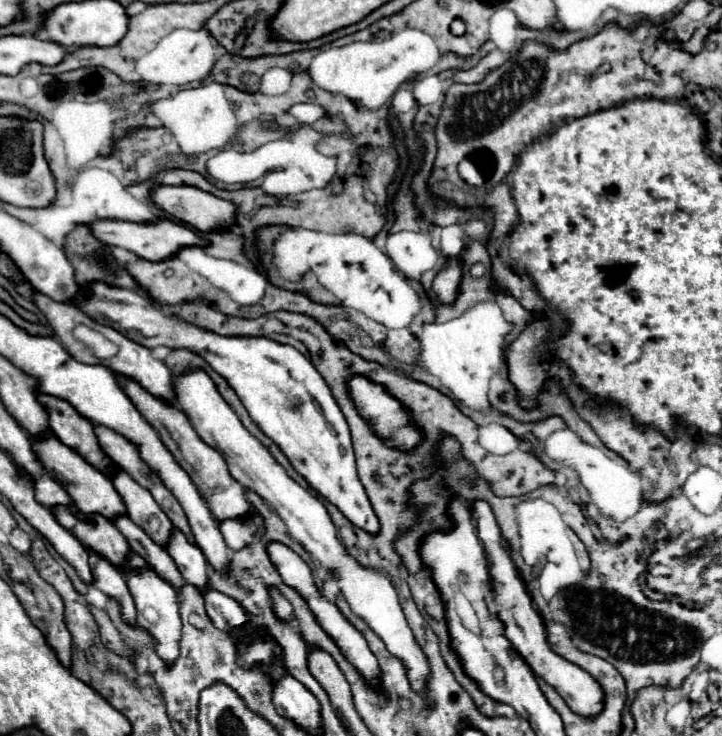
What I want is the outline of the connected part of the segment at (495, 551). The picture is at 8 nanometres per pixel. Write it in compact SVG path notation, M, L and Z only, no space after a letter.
M483 501L473 503L473 511L471 511L473 523L477 525L477 535L485 547L487 559L491 563L491 575L493 575L493 603L495 603L495 611L499 615L499 619L505 623L505 633L509 637L509 641L513 643L513 647L525 657L525 661L531 665L533 673L541 679L545 679L551 687L557 689L557 693L565 699L565 703L571 707L573 713L583 715L583 717L591 717L591 715L599 715L599 711L603 711L603 687L599 687L599 683L595 683L595 679L591 679L591 675L587 675L583 669L579 669L577 665L569 663L567 659L563 659L561 655L557 655L551 645L549 645L549 637L543 625L541 615L533 609L531 605L531 597L523 585L523 581L517 575L517 569L509 557L509 553L505 551L501 537L499 537L499 527L495 523L495 517L491 513L491 507Z

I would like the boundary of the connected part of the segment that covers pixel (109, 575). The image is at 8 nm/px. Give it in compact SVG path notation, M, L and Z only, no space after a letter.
M87 551L87 553L89 553L91 575L93 575L91 585L109 597L115 597L123 607L123 619L133 625L135 623L135 605L127 591L125 575L121 571L115 571L115 567L111 567L111 563L107 563L107 559L103 559L101 555L95 555L95 551Z

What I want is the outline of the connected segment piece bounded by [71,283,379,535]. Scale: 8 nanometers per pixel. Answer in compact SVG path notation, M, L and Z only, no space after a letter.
M95 283L95 287L83 287L83 291L87 291L87 299L83 299L83 303L75 303L75 299L71 299L71 305L81 309L87 317L95 319L97 323L113 327L119 333L123 333L125 337L129 337L135 343L145 345L149 349L153 349L157 345L165 345L165 347L187 347L195 353L199 353L219 375L223 375L227 379L227 383L239 395L241 403L247 407L251 419L261 427L261 431L267 437L271 437L275 441L275 445L285 453L285 457L295 467L295 471L299 475L303 475L307 479L307 483L317 493L321 493L321 497L325 497L329 503L333 503L355 527L363 529L369 535L379 533L379 519L357 477L347 421L345 421L339 405L335 403L325 379L317 373L317 369L311 365L311 361L307 357L303 357L291 345L281 345L277 341L271 341L265 337L223 337L223 335L217 335L211 331L203 331L199 327L185 323L179 317L163 315L149 301L149 297L145 297L143 293L137 293L137 291L129 291L123 287L107 287L107 283Z

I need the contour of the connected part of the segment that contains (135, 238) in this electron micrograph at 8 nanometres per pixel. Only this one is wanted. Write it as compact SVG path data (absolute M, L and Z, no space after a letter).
M99 219L99 223L89 223L91 235L95 239L123 247L127 251L133 251L137 257L147 259L147 261L161 261L167 257L173 257L181 247L193 247L193 245L207 245L203 237L199 237L193 229L179 225L171 219L155 219L155 223L131 223L131 221L121 221L121 219Z

